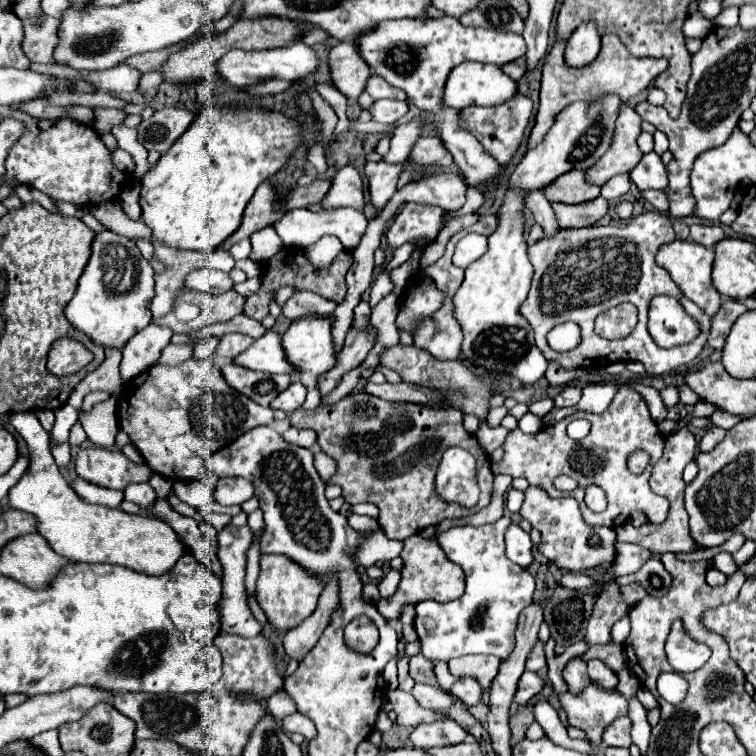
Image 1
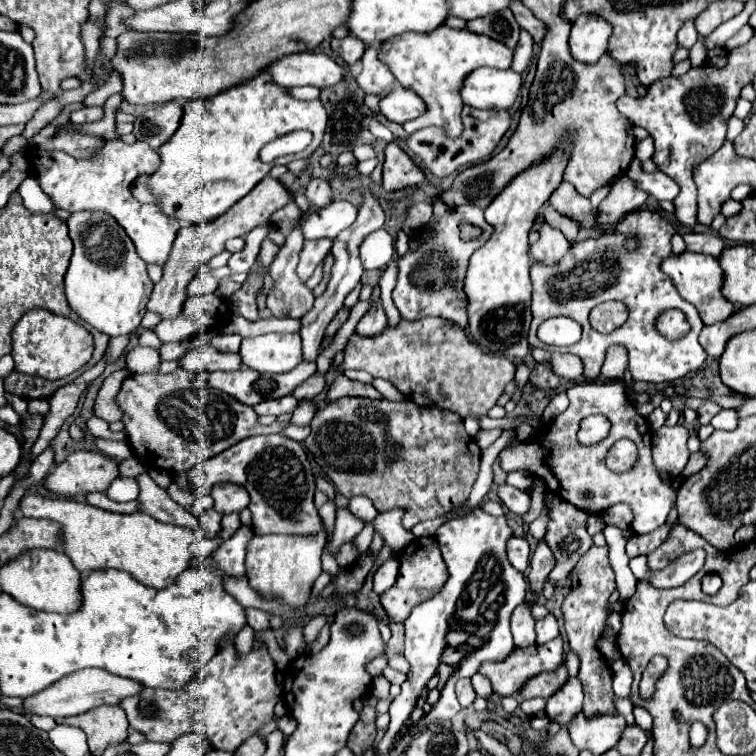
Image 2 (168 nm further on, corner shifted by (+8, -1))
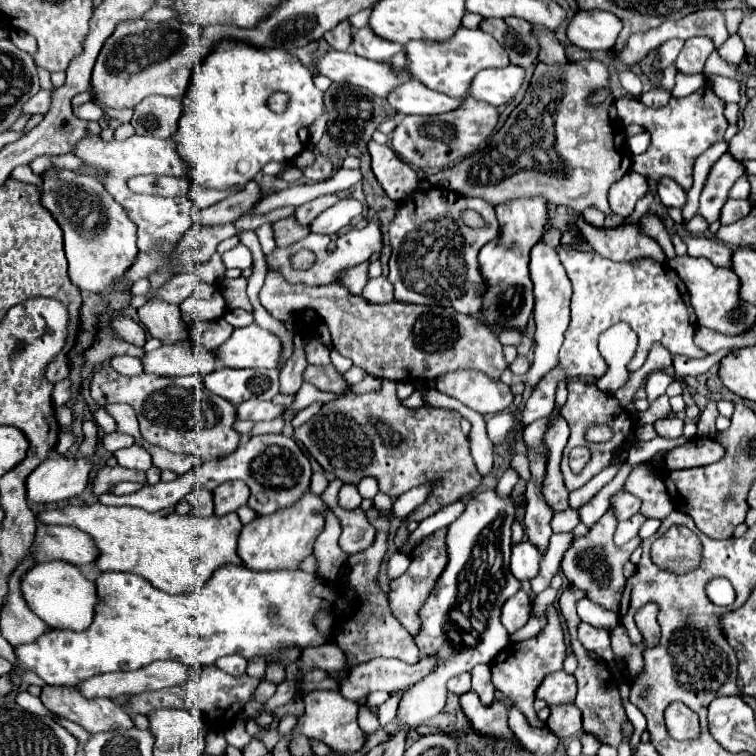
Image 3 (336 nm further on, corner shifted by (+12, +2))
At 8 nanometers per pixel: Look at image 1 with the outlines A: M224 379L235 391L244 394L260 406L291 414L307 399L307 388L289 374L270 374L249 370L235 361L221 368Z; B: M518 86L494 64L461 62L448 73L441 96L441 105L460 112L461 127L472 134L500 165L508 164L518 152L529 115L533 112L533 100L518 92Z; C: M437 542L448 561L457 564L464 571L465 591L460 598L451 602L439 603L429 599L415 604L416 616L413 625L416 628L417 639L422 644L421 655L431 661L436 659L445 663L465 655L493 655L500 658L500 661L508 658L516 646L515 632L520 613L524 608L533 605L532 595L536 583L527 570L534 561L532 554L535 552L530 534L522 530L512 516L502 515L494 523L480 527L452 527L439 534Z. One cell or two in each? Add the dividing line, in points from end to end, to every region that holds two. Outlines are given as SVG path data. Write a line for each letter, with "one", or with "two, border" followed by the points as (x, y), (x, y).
A: two, border (294, 377), (281, 392), (269, 406)
B: two, border (517, 90), (502, 102), (497, 102), (493, 105), (469, 105), (460, 112)
C: two, border (515, 521), (511, 522), (504, 531), (504, 552), (511, 561), (526, 569)

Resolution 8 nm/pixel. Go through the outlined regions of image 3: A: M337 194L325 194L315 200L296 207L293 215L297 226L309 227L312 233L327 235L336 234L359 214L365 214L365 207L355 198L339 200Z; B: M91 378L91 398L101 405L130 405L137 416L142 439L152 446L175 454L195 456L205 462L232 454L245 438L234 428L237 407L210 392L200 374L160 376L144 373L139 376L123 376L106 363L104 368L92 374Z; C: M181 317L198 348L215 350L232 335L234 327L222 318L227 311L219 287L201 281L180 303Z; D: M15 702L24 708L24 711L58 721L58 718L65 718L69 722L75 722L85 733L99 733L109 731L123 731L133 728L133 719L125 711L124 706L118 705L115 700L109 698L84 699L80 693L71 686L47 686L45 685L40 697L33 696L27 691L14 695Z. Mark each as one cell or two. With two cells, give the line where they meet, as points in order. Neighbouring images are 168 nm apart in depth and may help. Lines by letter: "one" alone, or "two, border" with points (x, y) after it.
A: two, border (339, 200), (324, 209), (309, 226)
B: one
C: two, border (221, 318), (197, 320), (192, 325), (191, 331)
D: two, border (39, 697), (40, 702), (57, 718)

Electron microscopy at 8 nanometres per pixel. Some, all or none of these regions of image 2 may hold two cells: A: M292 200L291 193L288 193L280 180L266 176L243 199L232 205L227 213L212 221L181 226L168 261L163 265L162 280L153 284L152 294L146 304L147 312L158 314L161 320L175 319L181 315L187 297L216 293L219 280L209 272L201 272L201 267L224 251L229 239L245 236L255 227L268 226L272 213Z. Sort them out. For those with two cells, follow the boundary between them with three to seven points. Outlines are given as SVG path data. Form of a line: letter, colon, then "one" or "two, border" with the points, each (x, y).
A: two, border (199, 270), (186, 285), (186, 292), (189, 295)

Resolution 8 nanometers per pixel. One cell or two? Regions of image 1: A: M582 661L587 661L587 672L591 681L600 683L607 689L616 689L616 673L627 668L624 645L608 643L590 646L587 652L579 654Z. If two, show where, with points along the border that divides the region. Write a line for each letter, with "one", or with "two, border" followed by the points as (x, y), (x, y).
A: two, border (587, 661), (590, 658), (600, 658), (615, 673)

